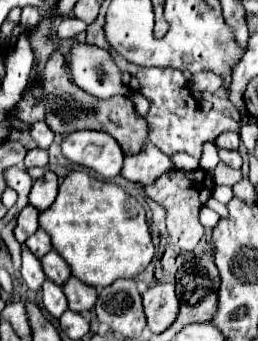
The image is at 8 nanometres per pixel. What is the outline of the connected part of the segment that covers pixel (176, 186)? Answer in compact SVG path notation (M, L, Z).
M170 170L166 174L162 174L152 186L146 186L146 194L148 198L156 200L158 204L162 204L168 212L166 218L166 226L168 226L168 234L172 238L172 242L182 248L182 250L194 250L196 244L200 242L204 228L198 222L198 212L204 206L204 202L210 198L214 188L214 182L210 178L208 172L202 170L194 170L194 172L184 172L184 170Z

